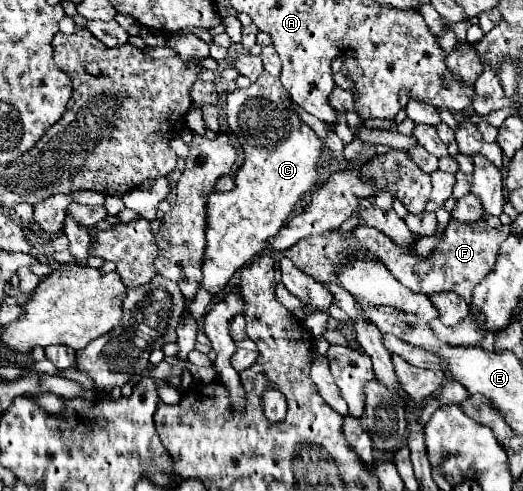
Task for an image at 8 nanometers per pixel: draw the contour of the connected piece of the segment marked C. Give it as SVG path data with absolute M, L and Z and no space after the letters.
M261 73L259 79L247 89L227 93L225 111L229 131L235 141L239 141L245 157L235 175L235 189L229 193L211 193L207 199L207 249L203 257L201 287L211 293L223 291L227 281L241 265L245 265L261 249L267 249L267 239L277 235L277 231L285 225L301 195L317 185L317 169L323 149L323 139L317 137L317 133L299 119L299 115L291 109L291 99L283 91L281 81L269 73Z

